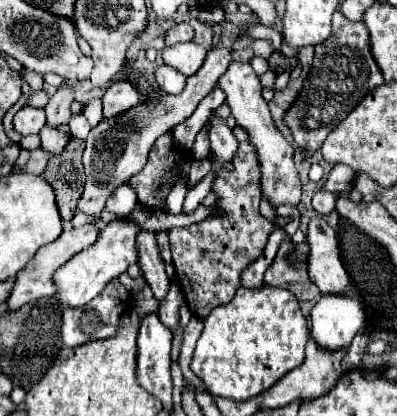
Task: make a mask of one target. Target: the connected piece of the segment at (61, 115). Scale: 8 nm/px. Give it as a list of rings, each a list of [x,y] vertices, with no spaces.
[[[62,86],[46,104],[44,112],[46,112],[46,126],[50,128],[58,128],[62,124],[68,124],[68,120],[72,118],[70,112],[70,104],[74,100],[74,94],[68,86]]]

